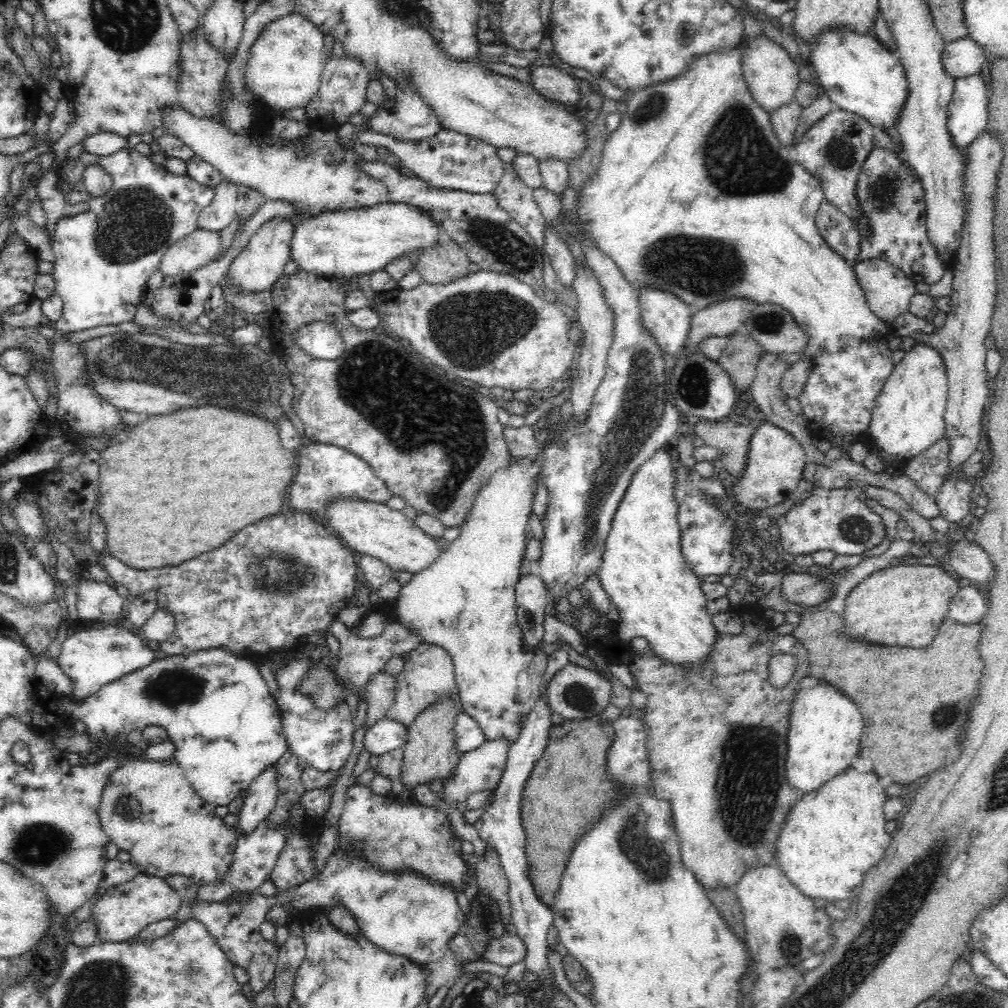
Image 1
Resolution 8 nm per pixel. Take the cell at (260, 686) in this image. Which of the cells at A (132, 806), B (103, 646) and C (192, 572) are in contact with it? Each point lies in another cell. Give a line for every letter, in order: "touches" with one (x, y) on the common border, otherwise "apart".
A: touches (190, 783)
B: touches (111, 681)
C: touches (211, 647)

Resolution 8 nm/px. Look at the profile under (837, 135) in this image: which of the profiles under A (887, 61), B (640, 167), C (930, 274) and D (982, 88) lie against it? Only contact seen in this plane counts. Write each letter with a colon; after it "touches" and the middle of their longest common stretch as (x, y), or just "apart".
A: touches (855, 114)
B: touches (809, 174)
C: touches (856, 185)
D: apart

